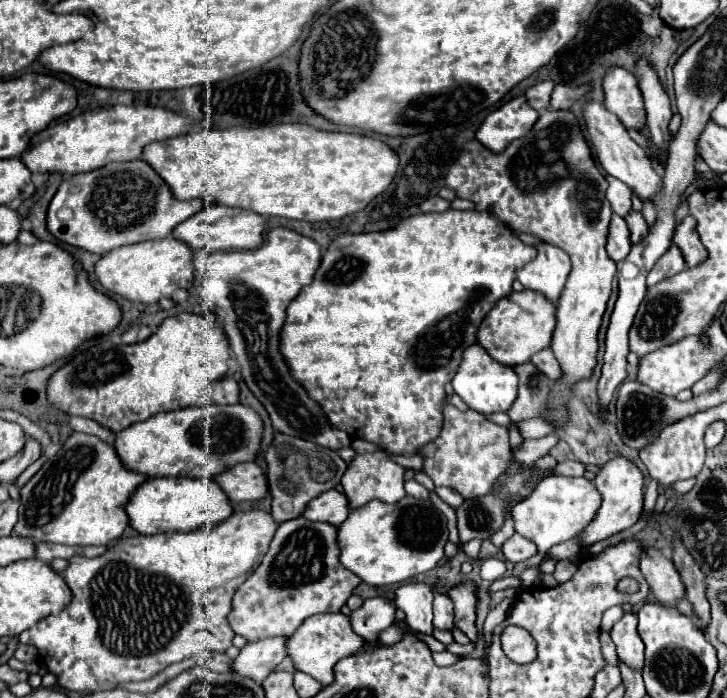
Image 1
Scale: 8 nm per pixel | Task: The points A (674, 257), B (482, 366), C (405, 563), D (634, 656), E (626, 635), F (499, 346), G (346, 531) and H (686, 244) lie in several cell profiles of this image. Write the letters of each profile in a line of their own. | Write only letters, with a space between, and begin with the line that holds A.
A
B
C G
D E
F
H

